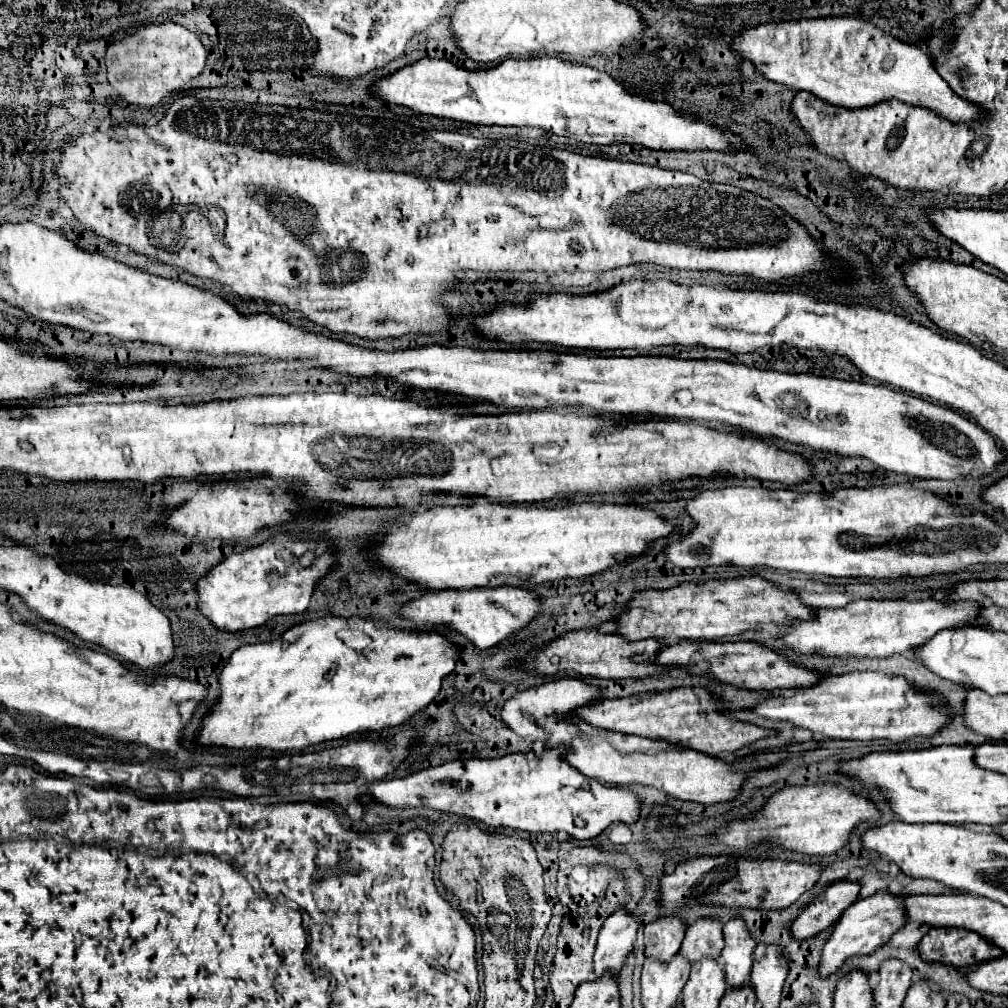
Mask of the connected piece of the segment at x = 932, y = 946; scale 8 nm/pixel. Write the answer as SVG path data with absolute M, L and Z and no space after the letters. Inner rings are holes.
M931 929L921 939L919 953L925 961L939 961L961 969L1003 955L995 945L987 945L983 937L967 933L967 929Z

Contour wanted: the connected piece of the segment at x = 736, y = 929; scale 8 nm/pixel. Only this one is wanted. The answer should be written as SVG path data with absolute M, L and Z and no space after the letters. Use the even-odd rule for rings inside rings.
M739 917L727 921L723 933L725 933L725 947L721 951L721 957L725 961L727 985L743 987L749 983L753 949L757 943L751 937L743 919L739 919Z

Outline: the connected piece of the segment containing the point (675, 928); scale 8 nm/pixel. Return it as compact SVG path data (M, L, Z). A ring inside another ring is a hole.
M659 917L645 925L645 955L669 961L677 955L685 935L681 917Z

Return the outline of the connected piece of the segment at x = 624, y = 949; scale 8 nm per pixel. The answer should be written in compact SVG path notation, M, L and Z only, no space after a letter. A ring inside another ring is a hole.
M619 905L613 915L607 917L603 923L603 929L597 939L597 949L595 949L595 975L603 975L607 971L619 973L627 953L633 949L635 935L637 935L639 923L635 921L633 915L625 911L625 905Z

